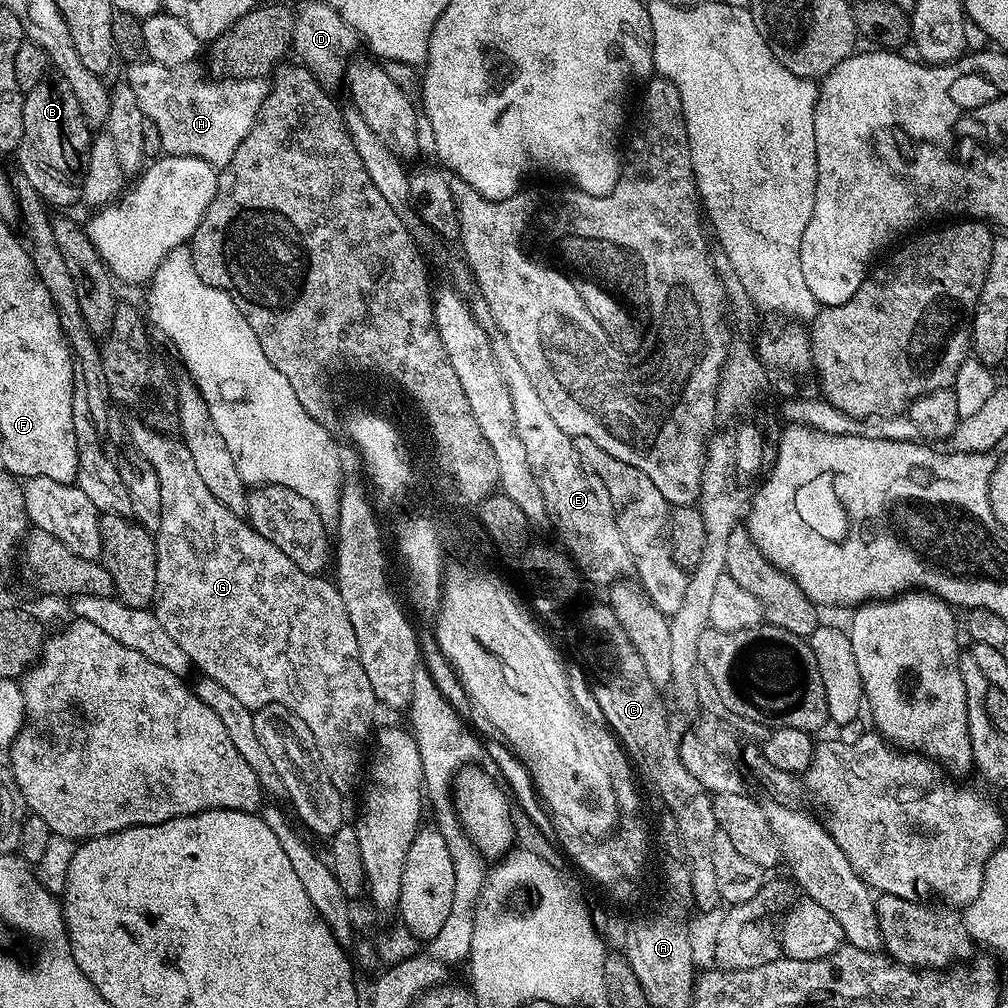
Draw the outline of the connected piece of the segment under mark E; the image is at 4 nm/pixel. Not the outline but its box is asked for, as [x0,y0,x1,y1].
[492,335,632,586]

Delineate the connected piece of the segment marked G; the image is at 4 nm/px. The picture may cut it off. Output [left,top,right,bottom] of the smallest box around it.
[138,424,378,790]

